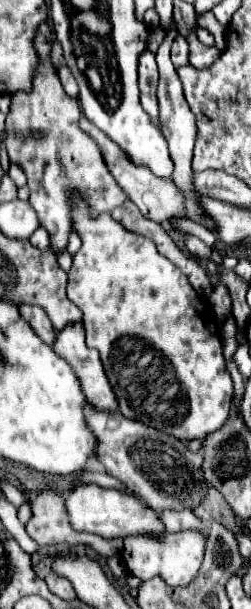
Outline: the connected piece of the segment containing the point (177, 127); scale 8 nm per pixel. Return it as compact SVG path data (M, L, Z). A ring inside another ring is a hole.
M175 29L167 32L163 44L159 46L156 52L155 59L159 70L159 90L157 90L157 98L159 98L159 112L161 112L161 126L163 126L163 134L165 134L165 140L169 144L169 150L171 150L171 156L175 160L175 172L173 172L173 182L179 186L179 190L185 192L187 196L187 202L185 202L185 210L187 210L187 218L207 226L207 228L213 228L213 224L205 218L205 212L203 208L195 202L195 198L199 196L193 186L191 186L191 156L193 156L193 146L195 146L195 136L197 136L197 124L195 124L195 114L189 110L187 106L187 100L183 96L183 90L181 90L181 82L179 82L179 76L171 61L171 46L174 39L178 36L178 32Z

